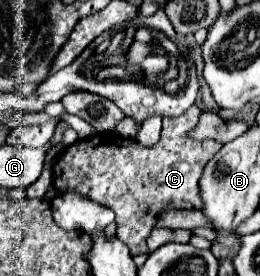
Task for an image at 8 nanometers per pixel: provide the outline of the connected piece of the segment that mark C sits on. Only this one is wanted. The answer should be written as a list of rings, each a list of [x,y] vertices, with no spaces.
[[[192,106],[184,116],[164,118],[162,136],[150,148],[136,140],[122,138],[116,132],[94,134],[74,142],[54,162],[54,188],[78,190],[100,204],[108,204],[115,213],[116,236],[130,248],[130,254],[148,254],[146,238],[162,210],[202,206],[198,196],[198,178],[202,166],[220,150],[220,144],[214,140],[196,142],[186,136],[196,126],[200,114],[202,108]]]

